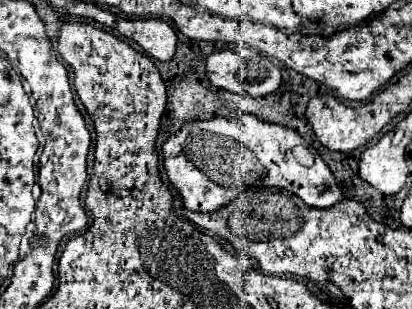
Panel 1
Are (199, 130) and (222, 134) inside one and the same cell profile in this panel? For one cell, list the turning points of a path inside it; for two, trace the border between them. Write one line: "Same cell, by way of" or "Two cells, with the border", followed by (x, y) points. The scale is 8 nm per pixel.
Same cell, by way of (210, 137)

